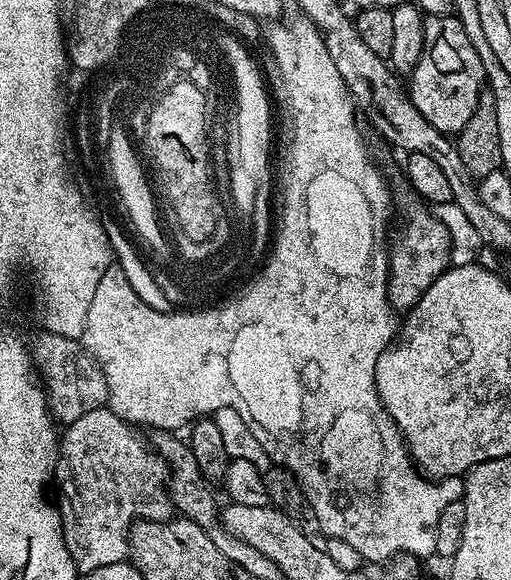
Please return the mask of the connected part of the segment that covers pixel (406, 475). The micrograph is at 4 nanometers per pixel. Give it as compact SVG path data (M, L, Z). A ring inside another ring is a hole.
M295 17L295 18L296 18L296 19L292 19L292 20L290 20L290 21L289 21L289 23L284 23L284 24L282 24L282 25L281 25L281 27L276 27L276 28L274 28L274 29L273 29L273 31L272 31L272 32L270 32L270 33L269 33L269 35L268 35L268 47L269 47L269 49L270 49L270 50L272 50L272 59L273 59L273 61L274 61L274 62L276 62L276 71L277 71L277 73L278 73L278 74L280 74L280 83L281 83L281 85L282 85L282 86L284 86L284 95L285 95L285 97L286 97L286 98L288 98L288 107L289 107L289 111L288 111L288 119L289 119L289 121L290 121L290 122L292 122L292 136L290 136L290 137L289 137L289 139L288 139L288 144L286 144L286 145L285 145L285 147L284 147L284 151L282 151L282 154L281 154L281 155L280 155L280 156L279 156L279 158L280 158L280 160L282 160L282 162L284 162L284 167L285 167L285 170L283 170L283 172L284 172L284 184L286 184L286 192L287 192L287 194L286 194L286 195L284 195L284 223L283 223L283 227L281 227L281 233L280 233L280 243L279 243L279 244L277 244L277 256L276 256L276 257L275 257L275 265L274 265L274 269L273 269L273 270L271 270L271 271L269 271L269 272L265 272L265 274L264 274L264 276L263 276L263 278L262 278L262 279L260 279L260 282L258 282L258 283L257 283L257 285L256 285L256 286L255 286L255 287L252 287L252 291L248 291L248 295L244 295L244 299L240 299L240 303L232 303L232 307L224 307L224 311L215 311L215 309L214 309L214 308L213 308L213 307L211 307L211 306L209 306L209 307L208 307L208 308L207 308L207 309L177 309L177 310L173 310L173 311L172 311L172 312L171 312L171 313L169 313L169 312L156 312L156 311L155 311L155 310L154 310L154 309L152 309L152 308L150 308L150 307L148 307L148 306L147 306L147 305L145 305L145 304L144 304L144 303L143 303L143 301L142 301L142 299L141 299L141 297L138 297L138 294L136 294L136 293L134 293L134 289L132 289L132 288L131 288L131 287L130 287L130 282L129 282L129 281L127 281L127 279L126 279L126 274L124 274L124 272L123 272L123 271L122 271L122 269L121 269L121 268L120 268L120 265L119 265L119 263L117 263L117 262L116 262L116 261L113 261L113 263L112 263L112 264L111 264L111 265L110 265L110 266L108 266L108 268L107 268L107 269L106 269L106 273L102 273L102 278L100 278L100 279L99 279L99 281L98 281L98 289L94 289L94 298L93 298L93 299L92 299L92 300L91 300L91 301L90 301L90 313L89 313L89 315L88 315L88 316L86 316L86 329L85 329L85 330L84 330L84 334L83 334L83 336L82 336L82 342L83 342L83 344L84 344L84 348L86 348L86 350L87 350L87 351L88 351L88 352L89 352L89 353L90 353L90 354L92 354L92 355L93 355L93 356L94 356L94 357L95 357L95 358L96 358L96 361L97 361L97 363L99 363L99 364L100 364L100 368L101 368L101 369L102 369L102 373L103 373L103 374L104 374L104 376L105 376L105 377L106 377L106 385L107 385L107 386L108 386L108 402L107 402L107 404L106 404L106 406L107 406L107 408L108 408L108 410L109 410L109 411L112 411L112 412L113 412L113 413L114 413L114 414L115 414L115 415L117 415L117 416L118 416L118 417L122 417L122 418L123 418L123 419L126 419L126 420L128 420L128 422L129 422L129 424L132 424L132 425L138 425L138 424L136 424L136 423L141 423L141 425L142 425L142 426L144 426L144 427L148 427L148 428L147 428L147 429L157 429L157 430L159 430L159 431L172 431L172 430L173 430L173 427L174 427L174 425L172 425L172 407L173 407L173 409L174 409L174 410L176 410L176 411L177 411L177 413L178 413L178 414L180 414L180 415L192 415L192 416L191 416L191 417L208 417L208 416L211 416L211 415L212 415L212 414L213 414L213 413L215 413L215 411L217 411L217 410L218 410L218 409L230 409L230 408L231 408L231 407L232 407L232 408L234 408L234 410L235 410L235 411L236 411L236 412L237 412L237 413L238 413L238 414L239 414L239 415L240 415L240 416L242 416L242 418L244 418L244 419L245 419L245 420L246 420L246 421L247 421L247 422L248 422L248 425L249 425L249 427L251 427L251 428L253 428L253 429L255 429L255 430L256 430L256 431L257 431L257 432L258 432L258 435L259 435L259 438L260 438L260 439L261 439L261 440L262 440L262 446L263 446L263 448L264 448L264 450L265 450L265 452L267 452L267 454L268 454L268 455L269 455L269 456L270 456L270 459L271 459L271 455L272 455L272 459L273 459L273 460L272 460L272 461L271 461L271 462L272 462L272 463L273 463L273 464L276 464L276 465L279 465L279 466L280 466L280 467L282 467L282 468L283 468L283 469L284 469L284 470L286 470L286 471L288 471L288 472L289 472L289 474L291 474L291 475L292 475L292 476L293 476L293 478L295 478L295 479L296 479L296 484L297 484L297 485L299 485L299 487L300 487L300 488L301 488L301 489L302 489L302 493L303 493L303 494L304 494L304 496L305 496L305 497L306 497L306 501L307 501L307 502L308 502L308 504L309 504L309 505L310 505L310 509L314 509L314 517L318 517L318 525L319 525L319 526L320 526L320 530L321 530L321 531L323 531L323 532L324 532L324 534L325 534L325 535L327 535L327 536L328 536L328 538L329 538L329 539L337 539L337 540L338 540L338 541L346 541L346 542L347 542L347 543L349 543L349 544L350 544L350 545L354 545L354 550L355 550L355 551L356 551L356 552L357 552L357 553L362 553L362 557L363 557L363 558L364 558L364 560L366 560L366 561L367 561L367 562L368 562L368 563L383 563L383 562L385 562L385 561L387 561L387 560L389 560L389 559L392 559L392 558L393 558L393 557L394 557L394 556L396 556L396 555L402 555L402 554L405 554L405 552L407 552L407 554L409 554L409 555L415 555L415 556L416 556L416 558L417 558L417 559L419 559L419 560L421 560L421 561L424 561L424 560L427 560L427 559L426 559L426 557L427 557L427 555L430 555L430 557L432 557L432 556L435 556L435 555L436 555L436 530L437 530L437 529L438 529L438 517L442 517L442 509L446 509L446 505L450 505L450 504L451 504L451 503L454 503L454 502L457 502L457 501L460 501L460 500L463 500L463 498L464 498L464 481L463 481L463 478L460 478L460 477L457 477L457 478L455 478L455 479L446 479L446 480L443 480L443 481L440 481L440 482L436 482L436 481L433 481L433 480L431 480L431 479L429 479L429 478L427 478L427 477L425 477L425 476L424 476L424 475L423 475L423 474L421 474L421 472L420 472L420 471L419 471L419 470L418 470L418 468L417 468L417 466L416 466L416 464L415 464L415 463L413 463L413 462L412 462L412 457L411 457L411 455L409 455L409 453L408 453L408 446L406 446L406 444L404 444L404 438L403 438L403 437L402 437L402 436L400 436L400 431L399 431L399 429L397 429L397 427L396 427L396 422L394 422L394 421L393 421L393 420L392 420L392 418L391 418L391 417L390 417L390 413L386 413L386 409L385 409L385 408L384 408L384 406L383 406L383 405L382 405L382 401L381 401L381 400L380 400L380 398L379 398L379 397L378 397L378 389L377 389L377 388L376 388L376 386L375 386L375 385L374 385L374 365L378 365L378 357L379 357L379 356L380 356L380 355L381 355L381 354L382 354L382 352L383 352L383 351L387 351L387 349L388 349L388 345L389 345L389 343L391 343L391 342L392 342L392 340L393 340L393 338L394 338L394 336L395 336L395 334L396 334L396 332L397 332L397 330L398 330L398 315L397 315L397 312L396 312L396 311L395 311L395 310L394 310L394 308L393 308L393 306L392 306L392 304L391 304L391 303L389 303L389 301L388 301L388 253L387 253L387 250L386 250L386 235L385 235L385 239L384 239L384 230L386 230L386 229L387 229L387 227L388 227L388 214L390 214L390 213L391 213L391 211L392 211L392 195L391 195L391 193L390 193L390 192L388 192L388 183L387 183L387 181L386 181L386 180L384 180L384 175L383 175L383 173L382 173L382 172L380 172L380 171L379 171L379 169L378 169L378 168L376 168L376 163L375 163L375 161L374 161L374 160L372 160L372 159L371 159L371 157L370 157L370 156L368 156L368 147L367 147L367 145L366 145L366 144L364 144L364 139L363 139L363 137L362 137L362 136L360 136L360 127L359 127L359 125L358 125L358 124L356 124L356 115L357 115L357 119L358 119L358 113L357 113L357 110L356 110L356 109L355 109L355 108L354 108L354 104L353 104L353 102L352 102L352 96L351 96L351 95L349 95L349 93L348 93L348 90L347 90L347 89L346 89L346 85L345 85L345 84L344 84L344 82L343 82L343 81L342 81L342 77L341 77L341 76L340 76L340 74L339 74L339 73L338 73L338 68L336 68L336 67L335 67L335 65L334 65L334 61L330 61L330 53L326 53L326 45L325 45L325 44L324 44L324 37L323 37L323 35L321 35L321 34L320 34L320 31L319 31L319 30L317 30L317 28L316 28L316 26L314 26L314 25L313 25L313 23L312 23L312 22L310 22L310 20L308 20L308 19L305 19L305 18L303 18L303 17Z

